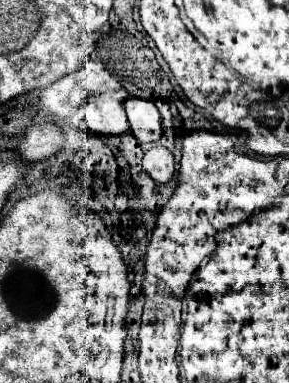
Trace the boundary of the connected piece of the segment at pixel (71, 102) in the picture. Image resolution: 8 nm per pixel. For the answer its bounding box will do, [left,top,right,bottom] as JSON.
[41,59,129,135]

